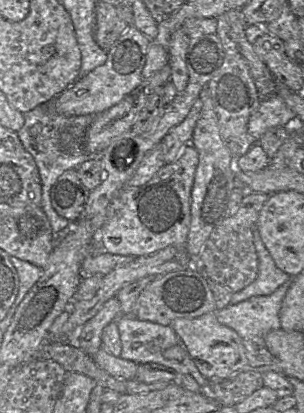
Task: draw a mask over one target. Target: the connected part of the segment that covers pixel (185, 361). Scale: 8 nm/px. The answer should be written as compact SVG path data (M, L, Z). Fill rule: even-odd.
M124 313L116 320L116 323L121 341L121 353L119 357L138 364L157 363L172 369L176 374L189 374L204 392L208 392L211 383L201 375L195 364L191 361L188 352L183 350L183 358L181 360L169 359L164 356L165 350L178 345L181 341L170 325L164 326L158 323L140 320L136 317L125 317Z

